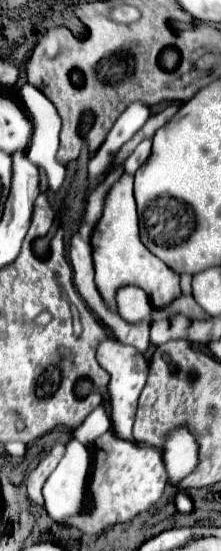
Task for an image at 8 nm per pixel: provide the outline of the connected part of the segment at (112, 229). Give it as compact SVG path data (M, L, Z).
M122 173L122 177L112 185L106 195L102 217L98 219L92 237L92 255L94 255L94 269L96 269L96 289L110 311L118 311L116 307L116 293L124 285L138 285L142 287L154 309L162 309L170 305L174 299L182 295L180 289L180 275L168 269L160 259L156 259L140 241L138 237L138 213L132 195L132 175Z

